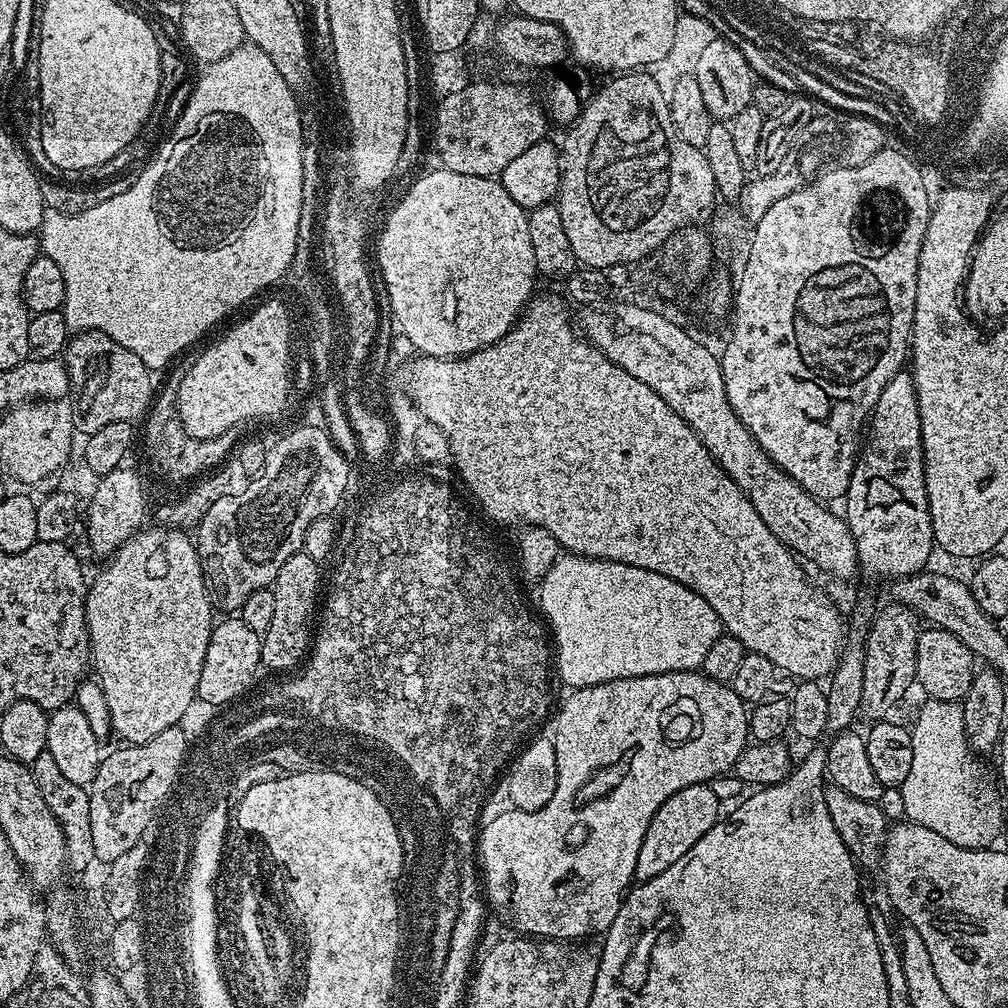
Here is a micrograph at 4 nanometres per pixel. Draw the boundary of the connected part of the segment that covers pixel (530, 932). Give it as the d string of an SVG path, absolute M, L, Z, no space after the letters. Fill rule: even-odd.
M700 670L618 678L594 686L577 688L567 694L569 696L565 698L560 712L553 711L549 715L539 729L540 737L511 761L502 779L493 787L486 808L488 812L496 813L489 820L487 817L479 829L478 860L482 865L482 880L486 890L488 886L488 900L492 903L493 910L510 927L516 928L512 930L529 938L580 942L588 938L584 936L599 937L607 932L608 927L614 922L620 905L624 903L625 896L636 880L638 850L642 846L642 838L646 838L646 826L650 826L650 818L654 818L658 806L662 806L662 802L666 802L670 794L678 794L678 790L686 790L686 786L707 784L715 780L718 774L728 774L735 769L738 754L742 754L742 750L750 743L749 709L744 700L738 698L738 694L725 681L712 680ZM540 784L552 784L552 793L545 800L540 797Z

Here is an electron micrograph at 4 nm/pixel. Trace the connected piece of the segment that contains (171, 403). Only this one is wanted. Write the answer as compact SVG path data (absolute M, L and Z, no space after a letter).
M172 386L162 389L161 392L159 389L155 393L143 424L142 444L144 440L144 452L148 455L153 470L162 479L169 480L172 484L185 483L184 485L187 485L189 482L219 469L233 455L238 444L235 431L223 432L214 438L206 438L205 440L191 436L181 426L180 419L176 417L176 389Z

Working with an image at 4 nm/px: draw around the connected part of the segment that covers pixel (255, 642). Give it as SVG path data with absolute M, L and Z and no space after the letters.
M224 618L215 625L206 646L206 658L202 662L202 674L198 674L199 703L228 704L242 695L256 680L256 671L261 671L261 633L250 630L239 618Z

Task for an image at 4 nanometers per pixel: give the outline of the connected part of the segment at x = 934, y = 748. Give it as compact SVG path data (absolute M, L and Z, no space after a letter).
M928 698L923 702L925 704L916 716L916 725L911 725L910 728L914 742L914 763L910 766L910 774L906 774L906 782L899 786L902 802L906 802L907 819L913 824L942 834L947 841L954 842L955 846L988 848L995 845L996 835L1004 824L1004 808L1000 805L995 790L988 785L984 768L975 760L977 757L968 743L963 707L954 700Z

